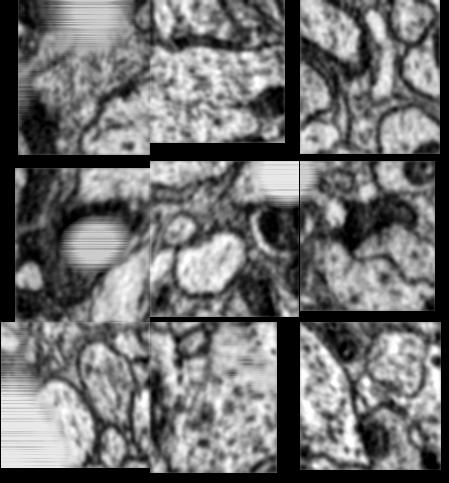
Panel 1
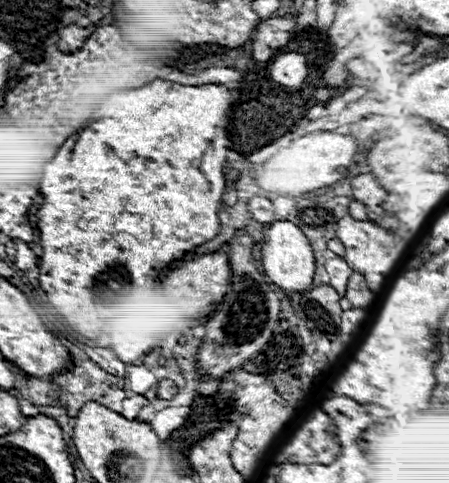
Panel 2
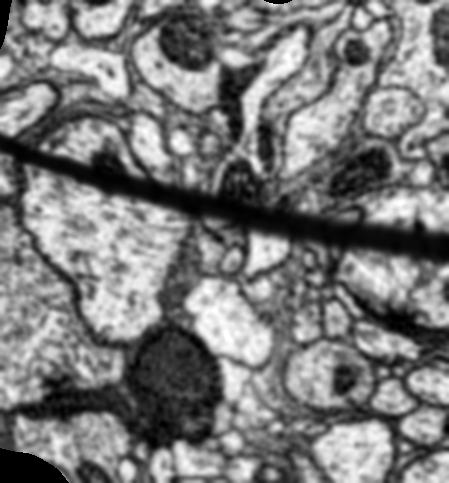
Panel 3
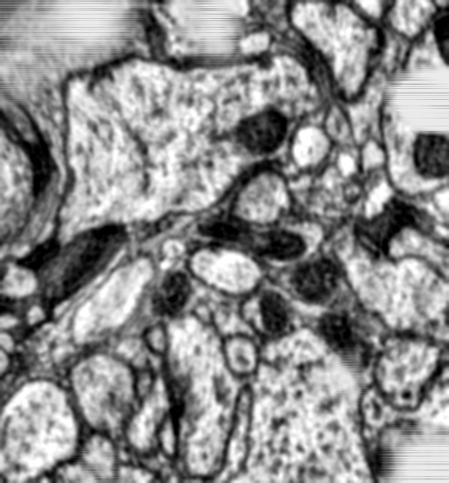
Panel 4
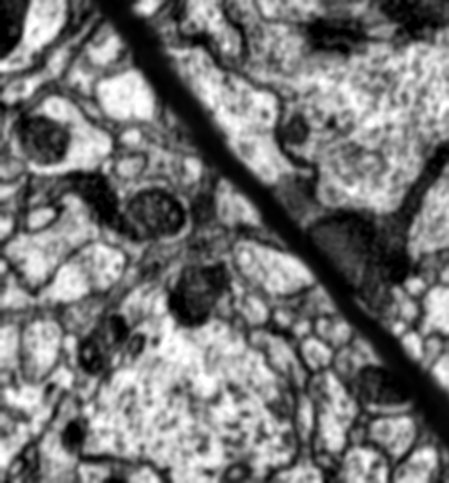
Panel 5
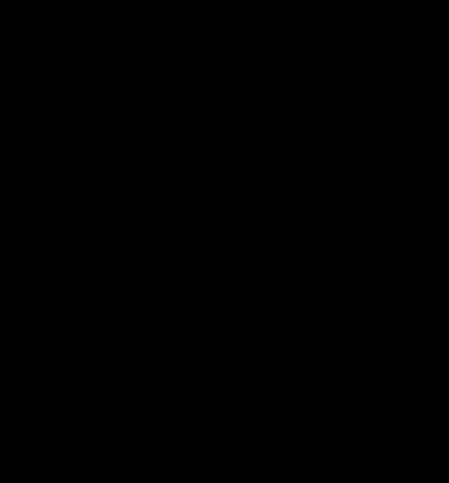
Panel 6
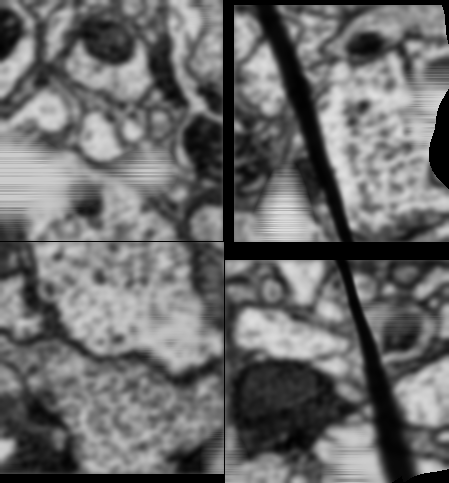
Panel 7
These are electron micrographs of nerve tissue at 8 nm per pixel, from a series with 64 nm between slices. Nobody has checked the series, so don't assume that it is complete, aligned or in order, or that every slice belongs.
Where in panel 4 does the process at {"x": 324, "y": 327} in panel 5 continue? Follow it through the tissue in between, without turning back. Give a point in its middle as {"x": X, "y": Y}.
{"x": 131, "y": 349}

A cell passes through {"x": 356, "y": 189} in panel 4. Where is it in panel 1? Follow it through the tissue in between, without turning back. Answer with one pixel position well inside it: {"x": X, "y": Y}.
{"x": 343, "y": 181}

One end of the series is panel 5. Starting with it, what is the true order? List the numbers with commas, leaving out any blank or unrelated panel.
5, 7, 3, 1, 2, 4

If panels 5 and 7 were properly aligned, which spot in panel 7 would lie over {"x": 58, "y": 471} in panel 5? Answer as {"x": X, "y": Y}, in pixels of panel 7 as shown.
{"x": 399, "y": 21}

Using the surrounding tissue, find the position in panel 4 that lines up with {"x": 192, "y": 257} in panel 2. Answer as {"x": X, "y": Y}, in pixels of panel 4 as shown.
{"x": 231, "y": 194}

